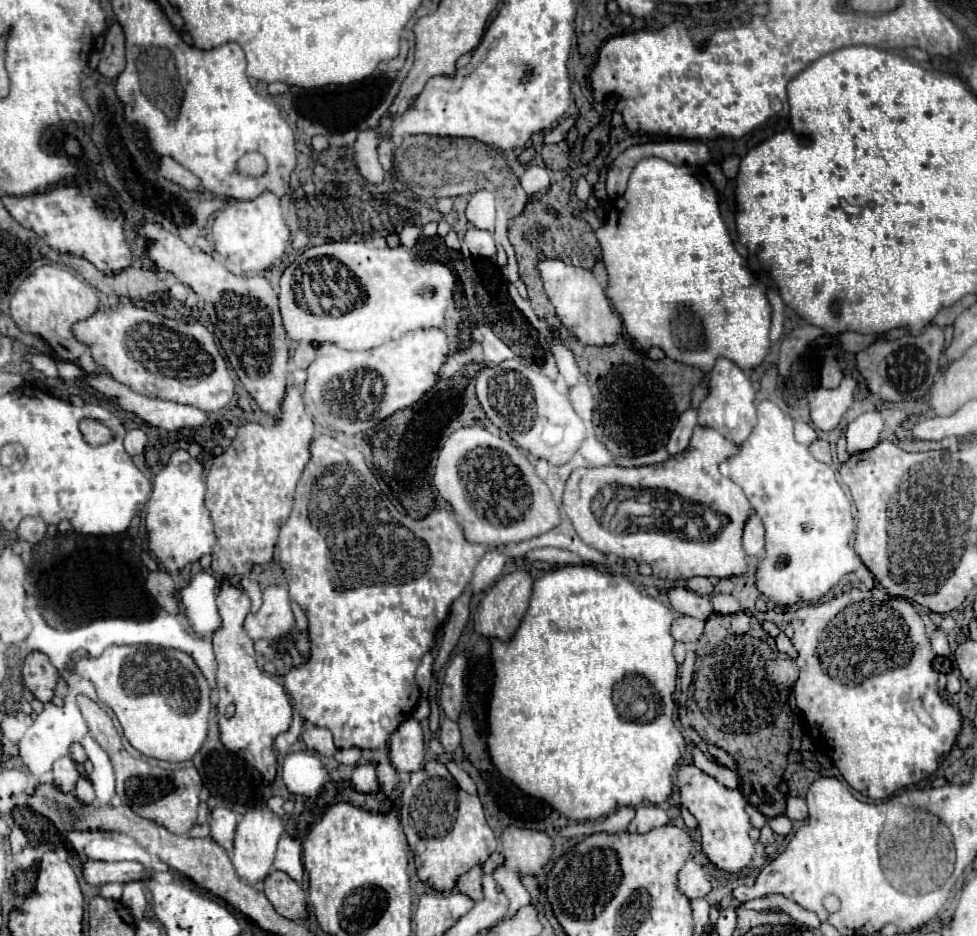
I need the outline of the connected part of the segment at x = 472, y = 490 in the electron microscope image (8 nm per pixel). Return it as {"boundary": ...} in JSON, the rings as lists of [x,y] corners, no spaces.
{"boundary":[[[479,426],[459,428],[449,436],[439,452],[433,482],[453,506],[469,542],[487,538],[489,546],[523,542],[549,532],[561,520],[551,490],[535,474],[523,450]]]}

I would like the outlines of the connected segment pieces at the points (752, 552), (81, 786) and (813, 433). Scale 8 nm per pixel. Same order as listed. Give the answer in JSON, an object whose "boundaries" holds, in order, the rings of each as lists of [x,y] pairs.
{"boundaries":[[[[755,512],[749,514],[749,520],[745,522],[745,530],[743,530],[743,548],[749,556],[759,556],[765,548],[765,530],[763,530],[763,522],[759,520],[759,516]]],[[[79,778],[77,782],[77,790],[75,790],[75,796],[83,802],[83,804],[93,804],[95,802],[95,792],[93,792],[93,786],[87,778]]],[[[799,422],[795,428],[795,436],[797,436],[797,442],[809,446],[813,440],[817,440],[817,430],[807,422]]]]}

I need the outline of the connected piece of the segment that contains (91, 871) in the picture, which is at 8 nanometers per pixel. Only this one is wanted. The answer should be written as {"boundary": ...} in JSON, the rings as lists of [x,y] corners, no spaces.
{"boundary":[[[87,862],[83,876],[89,884],[101,886],[109,882],[133,882],[145,878],[145,866],[139,862]]]}

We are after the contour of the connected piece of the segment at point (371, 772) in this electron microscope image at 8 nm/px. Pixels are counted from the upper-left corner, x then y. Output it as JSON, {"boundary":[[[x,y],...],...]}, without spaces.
{"boundary":[[[359,764],[359,766],[355,766],[351,782],[353,782],[353,788],[359,790],[359,792],[377,792],[379,784],[377,784],[375,766],[373,764]]]}

